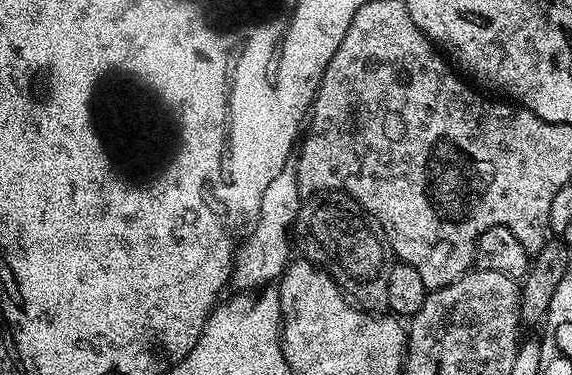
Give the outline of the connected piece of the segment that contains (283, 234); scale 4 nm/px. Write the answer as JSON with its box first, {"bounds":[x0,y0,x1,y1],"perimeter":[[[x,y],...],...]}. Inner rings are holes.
{"bounds":[230,168,301,291],"perimeter":[[[285,168],[277,179],[273,179],[273,183],[269,183],[269,187],[265,187],[259,214],[249,229],[251,234],[240,243],[239,254],[234,254],[230,284],[239,288],[236,290],[258,291],[282,277],[293,257],[293,230],[300,204],[301,194],[295,170]]]}

